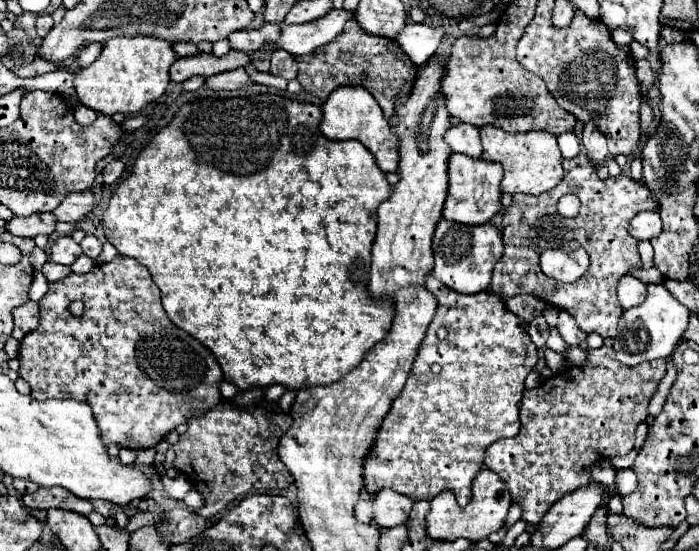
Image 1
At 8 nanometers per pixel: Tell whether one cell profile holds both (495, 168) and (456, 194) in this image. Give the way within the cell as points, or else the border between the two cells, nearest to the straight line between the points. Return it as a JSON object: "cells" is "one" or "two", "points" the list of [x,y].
{"cells":"one","points":[[478,174]]}

